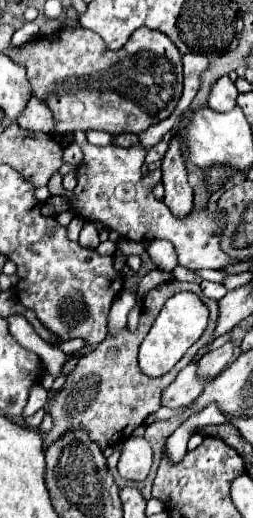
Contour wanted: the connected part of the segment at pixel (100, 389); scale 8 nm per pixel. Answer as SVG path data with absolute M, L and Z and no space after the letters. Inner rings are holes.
M170 282L170 284L164 284L160 288L150 290L148 296L146 296L146 300L144 300L144 304L142 304L142 314L140 314L138 330L136 332L124 330L116 338L106 338L104 342L100 342L94 352L90 352L90 354L86 354L86 356L80 358L78 366L68 374L66 386L52 396L52 400L50 400L50 414L52 414L52 420L54 420L54 428L46 434L44 446L50 446L60 434L64 434L64 430L74 430L76 426L84 426L84 430L88 430L90 438L102 450L108 448L108 446L120 444L126 438L130 438L132 430L138 428L148 418L148 414L156 412L162 406L162 402L160 402L162 400L162 390L168 388L174 382L174 378L178 376L178 372L192 362L192 358L196 356L198 350L206 342L214 340L216 322L218 322L218 300L202 296L200 284ZM182 290L198 294L202 298L202 302L208 306L208 310L210 310L208 330L204 332L202 338L188 349L188 352L184 354L184 358L168 374L164 374L160 378L148 378L138 368L138 360L136 360L138 348L140 348L144 336L148 334L148 330L152 328L152 324L156 320L156 314L160 314L164 302L170 296L174 296L174 294L178 294ZM112 350L116 350L114 356L112 356Z

